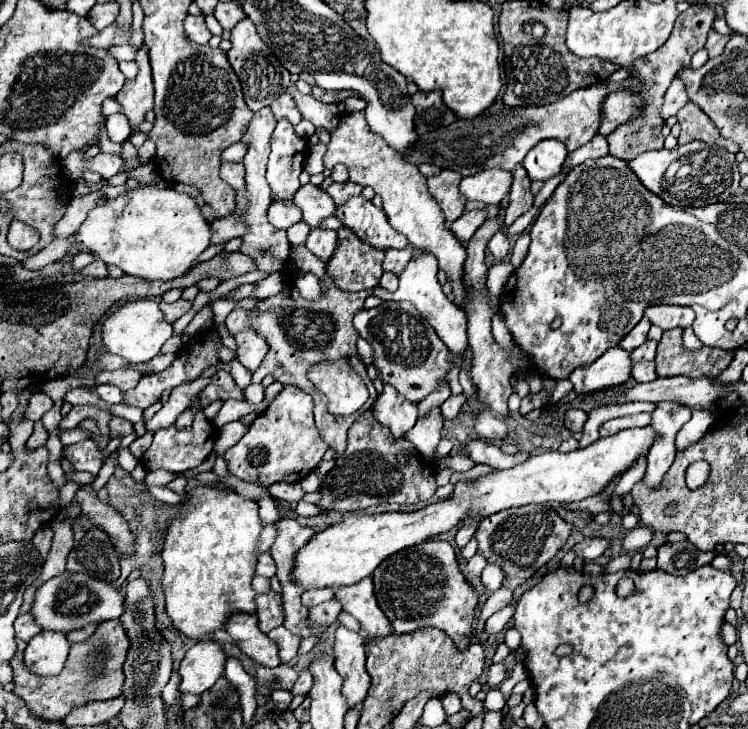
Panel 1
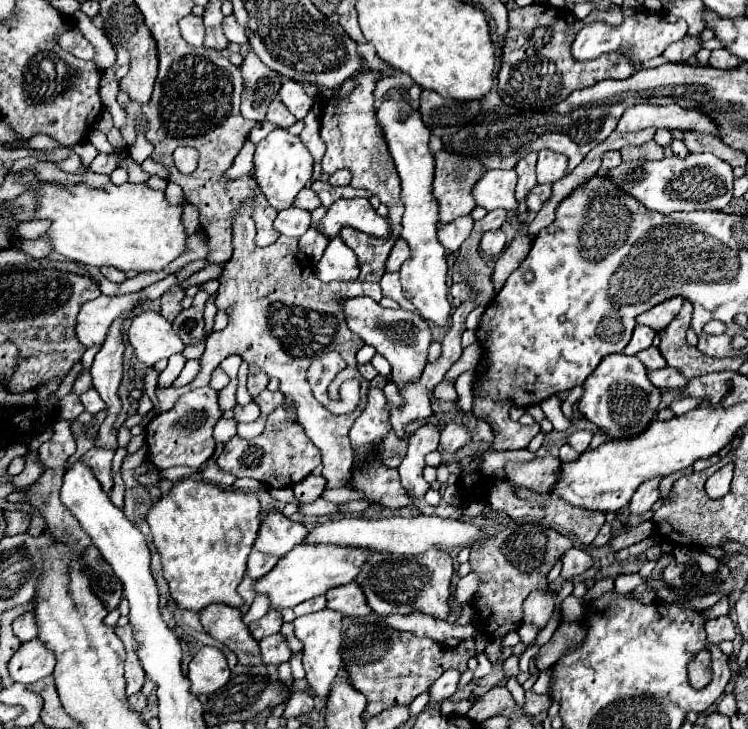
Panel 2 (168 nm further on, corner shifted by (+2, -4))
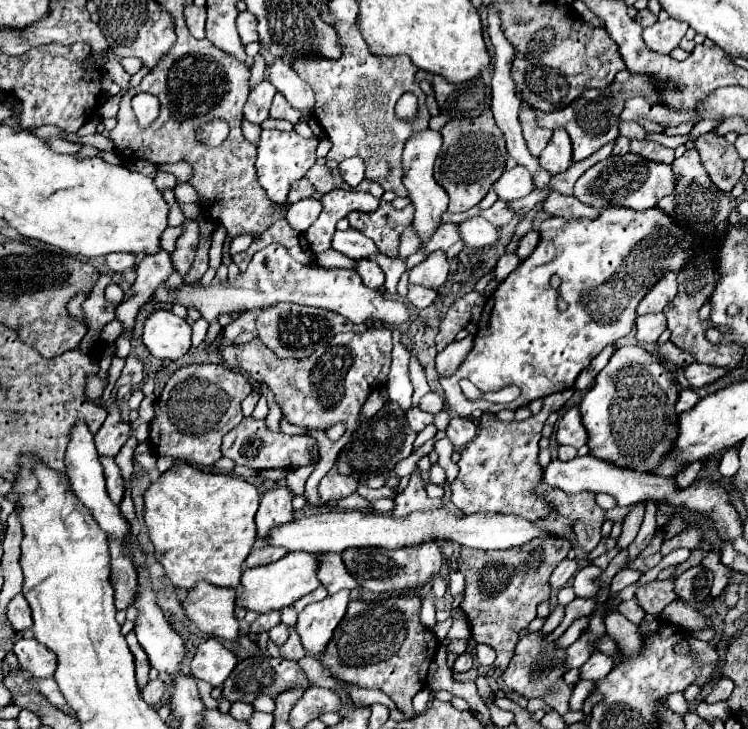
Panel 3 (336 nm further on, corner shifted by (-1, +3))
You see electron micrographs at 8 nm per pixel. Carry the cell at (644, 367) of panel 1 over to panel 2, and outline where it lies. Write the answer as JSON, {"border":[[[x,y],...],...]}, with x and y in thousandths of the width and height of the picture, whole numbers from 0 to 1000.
{"border":[[[890,505],[890,508],[869,510],[869,524],[874,524],[874,529],[880,529],[885,535],[890,535],[890,532],[906,535],[920,527],[920,519],[914,519],[904,505]]]}

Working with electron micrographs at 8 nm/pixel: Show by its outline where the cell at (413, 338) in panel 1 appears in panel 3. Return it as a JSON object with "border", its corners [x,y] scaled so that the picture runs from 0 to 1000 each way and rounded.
{"border":[[[360,336],[341,347],[336,355],[333,366],[328,374],[320,374],[314,385],[287,385],[282,394],[269,396],[266,388],[245,388],[237,405],[229,405],[221,391],[210,396],[210,413],[239,413],[247,421],[261,421],[277,440],[290,438],[295,429],[309,429],[309,427],[333,427],[344,421],[357,421],[362,416],[373,413],[389,413],[400,418],[416,418],[416,421],[429,421],[429,424],[443,424],[459,435],[464,435],[469,443],[509,443],[515,449],[533,449],[547,440],[549,429],[544,416],[528,413],[528,410],[515,410],[507,399],[493,396],[483,388],[483,380],[472,369],[421,369],[397,361],[378,336]]]}

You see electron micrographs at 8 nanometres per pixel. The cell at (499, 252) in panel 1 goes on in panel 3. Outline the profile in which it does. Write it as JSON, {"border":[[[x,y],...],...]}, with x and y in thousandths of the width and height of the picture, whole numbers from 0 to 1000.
{"border":[[[646,298],[624,300],[614,309],[616,325],[627,342],[646,342],[667,331],[667,311]]]}

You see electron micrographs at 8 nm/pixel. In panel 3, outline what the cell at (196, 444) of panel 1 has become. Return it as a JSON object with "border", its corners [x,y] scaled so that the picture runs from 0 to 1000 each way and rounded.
{"border":[[[277,498],[239,506],[207,550],[207,572],[199,586],[199,610],[207,624],[229,624],[245,635],[279,641],[295,627],[295,602],[325,575],[322,550],[336,539],[330,520],[303,501]]]}

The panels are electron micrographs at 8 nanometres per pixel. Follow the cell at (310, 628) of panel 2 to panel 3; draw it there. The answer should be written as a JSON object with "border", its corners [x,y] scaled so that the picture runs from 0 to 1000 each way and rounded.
{"border":[[[453,811],[426,827],[410,830],[400,841],[394,863],[402,871],[405,888],[421,904],[426,904],[429,893],[434,893],[434,882],[440,882],[448,860],[456,855],[464,838],[464,827],[467,827],[467,811]]]}

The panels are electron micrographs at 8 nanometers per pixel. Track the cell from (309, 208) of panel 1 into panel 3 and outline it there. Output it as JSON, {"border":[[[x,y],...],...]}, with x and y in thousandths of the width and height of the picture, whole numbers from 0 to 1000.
{"border":[[[400,246],[397,251],[392,251],[389,262],[386,262],[386,278],[394,278],[400,273],[408,273],[408,270],[418,270],[421,262],[418,262],[418,254],[413,251],[413,246]]]}

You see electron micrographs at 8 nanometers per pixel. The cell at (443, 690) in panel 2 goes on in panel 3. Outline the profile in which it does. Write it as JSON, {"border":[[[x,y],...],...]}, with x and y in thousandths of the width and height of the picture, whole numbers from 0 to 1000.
{"border":[[[619,896],[611,901],[608,912],[606,912],[606,923],[622,923],[632,915],[632,898],[630,896]]]}

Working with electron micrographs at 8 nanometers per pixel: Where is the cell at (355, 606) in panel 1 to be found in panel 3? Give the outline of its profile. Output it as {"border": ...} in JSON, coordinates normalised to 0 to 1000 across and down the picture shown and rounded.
{"border":[[[429,759],[424,789],[429,794],[429,802],[440,813],[451,813],[456,808],[467,808],[467,811],[477,808],[477,797],[467,789],[467,783],[461,783],[461,775],[453,759]]]}

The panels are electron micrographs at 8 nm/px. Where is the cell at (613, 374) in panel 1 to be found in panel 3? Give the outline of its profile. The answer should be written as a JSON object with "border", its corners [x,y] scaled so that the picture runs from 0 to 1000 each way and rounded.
{"border":[[[854,473],[846,476],[828,476],[817,487],[809,506],[798,514],[793,531],[782,539],[774,564],[779,572],[779,583],[787,594],[787,616],[790,624],[806,632],[817,632],[828,641],[852,643],[852,646],[870,646],[897,616],[900,602],[905,599],[905,525],[900,525],[897,509],[881,495],[876,487],[862,481]]]}

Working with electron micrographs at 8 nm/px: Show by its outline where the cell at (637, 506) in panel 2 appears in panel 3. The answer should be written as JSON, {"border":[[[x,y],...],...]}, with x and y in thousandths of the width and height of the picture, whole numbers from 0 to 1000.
{"border":[[[852,690],[852,695],[844,695],[844,701],[838,704],[838,709],[833,712],[833,731],[828,737],[828,750],[841,750],[841,745],[849,739],[857,715],[860,715],[860,704],[862,704],[862,690]]]}

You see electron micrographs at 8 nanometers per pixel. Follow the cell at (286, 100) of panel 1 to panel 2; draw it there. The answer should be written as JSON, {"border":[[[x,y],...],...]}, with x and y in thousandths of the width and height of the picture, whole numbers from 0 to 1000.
{"border":[[[366,137],[366,140],[358,145],[356,165],[364,167],[364,170],[369,170],[369,173],[374,173],[374,176],[385,176],[385,173],[390,173],[390,170],[396,167],[393,156],[388,156],[388,154],[382,151],[382,145],[377,145],[374,137]]]}

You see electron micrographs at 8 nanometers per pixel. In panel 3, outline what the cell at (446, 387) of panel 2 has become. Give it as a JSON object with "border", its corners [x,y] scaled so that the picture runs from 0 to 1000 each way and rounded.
{"border":[[[632,460],[622,462],[619,468],[606,468],[595,476],[595,481],[584,484],[584,509],[590,517],[603,517],[616,498],[622,495],[622,490],[627,487],[627,481],[632,479]]]}

